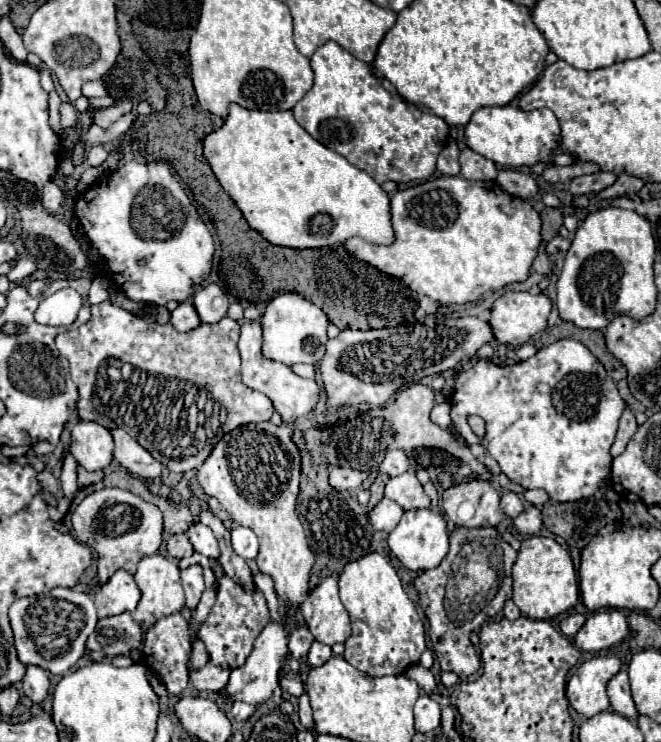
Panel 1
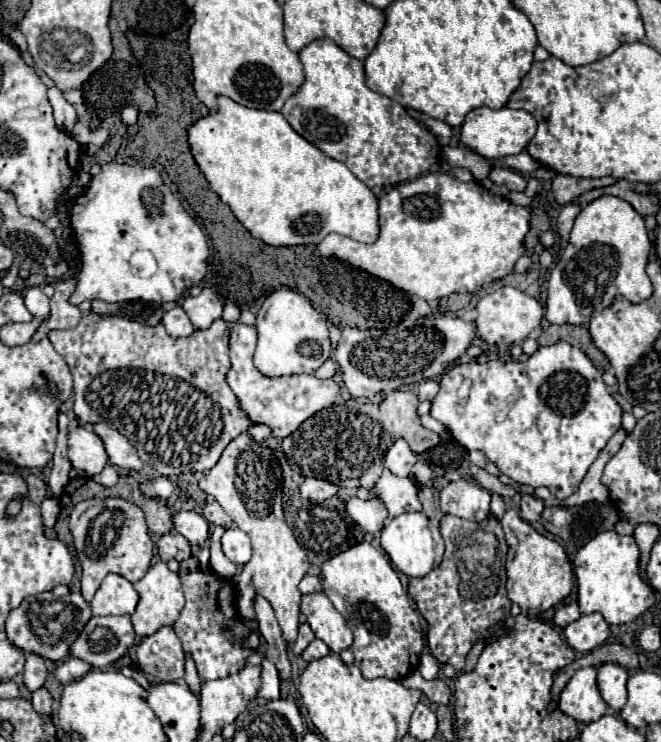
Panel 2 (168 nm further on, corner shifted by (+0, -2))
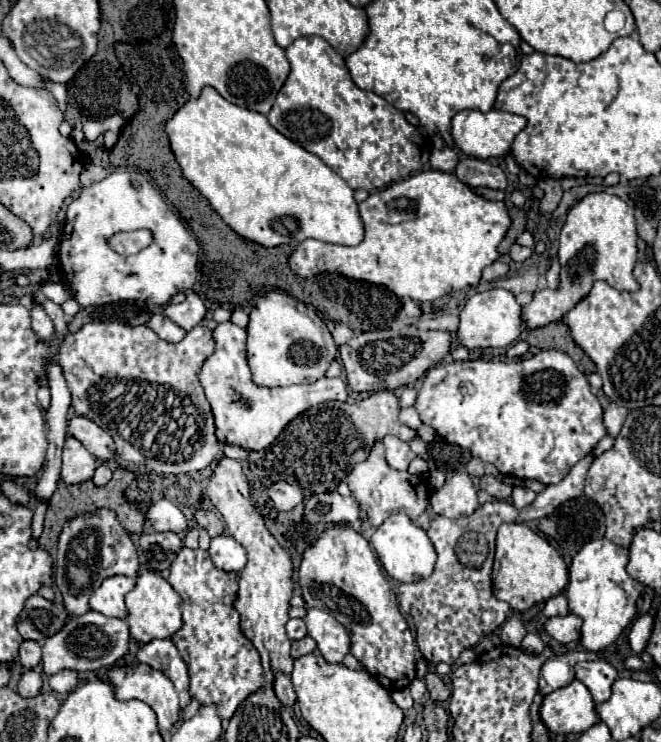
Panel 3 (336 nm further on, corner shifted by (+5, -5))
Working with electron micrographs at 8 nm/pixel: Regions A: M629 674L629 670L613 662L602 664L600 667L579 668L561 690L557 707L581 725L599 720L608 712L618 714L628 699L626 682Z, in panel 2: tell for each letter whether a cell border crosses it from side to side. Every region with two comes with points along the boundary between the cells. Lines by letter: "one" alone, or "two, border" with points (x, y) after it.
A: two, border (599, 667), (597, 669), (596, 685), (599, 694), (610, 711)

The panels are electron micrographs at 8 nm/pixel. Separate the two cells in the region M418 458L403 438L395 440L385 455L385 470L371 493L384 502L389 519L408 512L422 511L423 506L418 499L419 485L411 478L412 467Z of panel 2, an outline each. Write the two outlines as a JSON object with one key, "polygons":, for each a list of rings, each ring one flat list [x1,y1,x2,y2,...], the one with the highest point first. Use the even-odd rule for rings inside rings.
{"polygons":[[[403,438,395,440,384,458,385,469,398,477,411,477,411,470,416,464,417,456]],[[383,470,376,485,371,490,373,495,381,498,385,509,388,509,389,519,400,514,422,511,419,497,419,485,411,477,398,477,390,470]]]}

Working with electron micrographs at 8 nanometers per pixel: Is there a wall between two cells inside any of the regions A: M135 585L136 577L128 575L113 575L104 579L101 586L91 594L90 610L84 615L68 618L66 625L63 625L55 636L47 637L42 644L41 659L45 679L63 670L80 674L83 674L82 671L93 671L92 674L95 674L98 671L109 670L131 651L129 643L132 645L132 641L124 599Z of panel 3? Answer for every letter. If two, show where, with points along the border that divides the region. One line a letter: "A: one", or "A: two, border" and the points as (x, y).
A: two, border (90, 610), (102, 612), (106, 616), (125, 618)

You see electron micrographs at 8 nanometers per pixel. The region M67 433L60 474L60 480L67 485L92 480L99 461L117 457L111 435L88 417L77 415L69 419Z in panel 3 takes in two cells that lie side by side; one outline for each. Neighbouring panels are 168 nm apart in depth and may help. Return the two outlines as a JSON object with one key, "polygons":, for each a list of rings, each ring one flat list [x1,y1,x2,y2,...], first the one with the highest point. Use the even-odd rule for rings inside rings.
{"polygons":[[[77,415,68,420,67,433,83,443,83,446,99,461,107,462,117,457,111,435,88,417]],[[68,435,62,449,60,480,67,485,90,481,98,467,99,460,89,453,81,441]]]}

